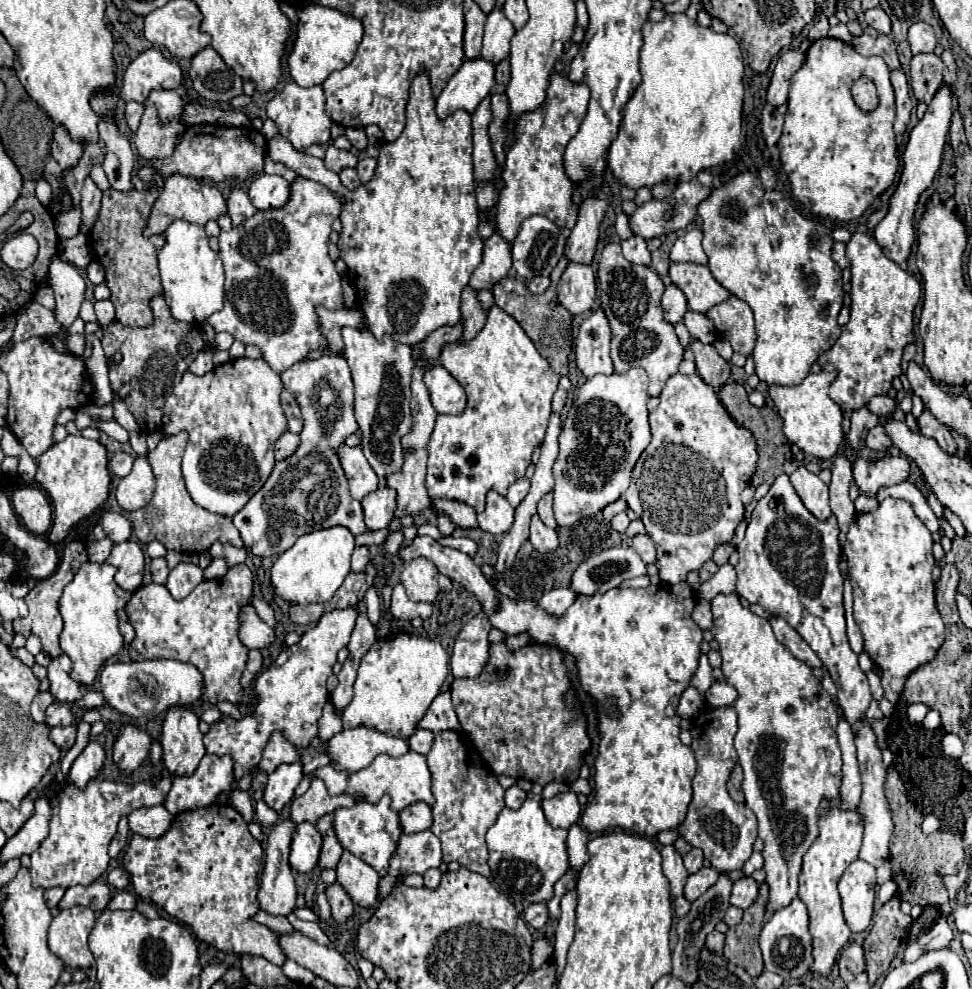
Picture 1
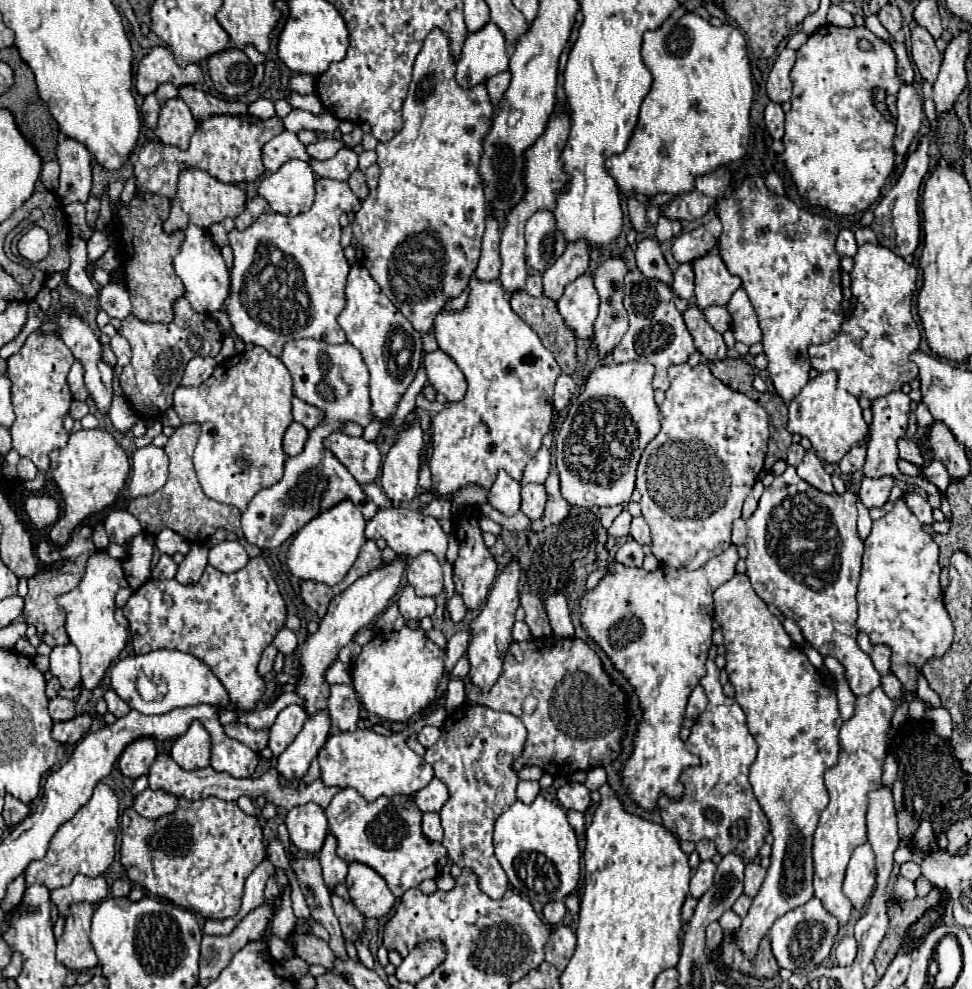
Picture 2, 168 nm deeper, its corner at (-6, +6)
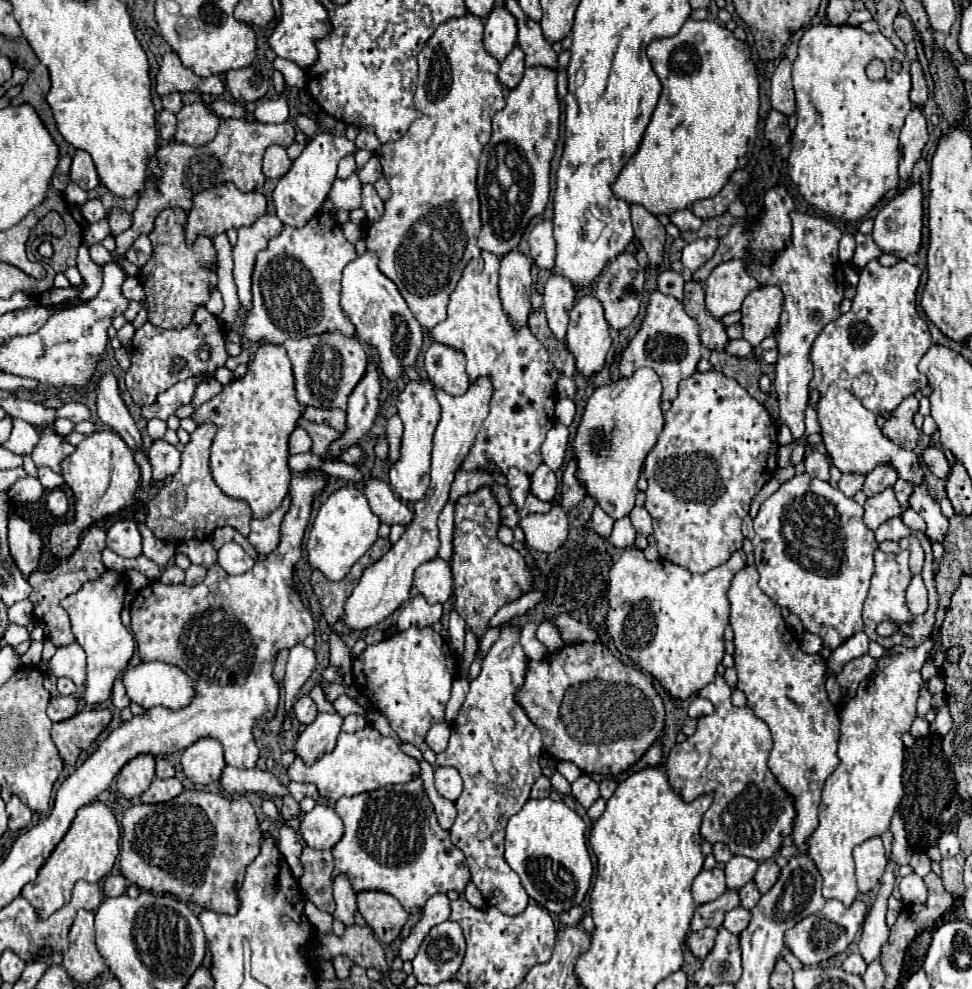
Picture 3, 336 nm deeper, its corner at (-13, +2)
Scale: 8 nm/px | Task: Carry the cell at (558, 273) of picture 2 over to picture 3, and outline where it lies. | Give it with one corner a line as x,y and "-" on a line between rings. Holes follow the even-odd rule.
551,276
545,284
543,310
547,314
549,328
557,340
565,340
569,312
575,306
575,296
577,296
577,292
567,278

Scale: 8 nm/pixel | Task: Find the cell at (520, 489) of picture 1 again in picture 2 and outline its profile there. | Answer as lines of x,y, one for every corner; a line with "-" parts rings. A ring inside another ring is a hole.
540,448
540,452
526,464
526,470
522,474
520,484
526,486
530,482
538,482
544,484
544,480
548,478
550,472
550,450
548,448

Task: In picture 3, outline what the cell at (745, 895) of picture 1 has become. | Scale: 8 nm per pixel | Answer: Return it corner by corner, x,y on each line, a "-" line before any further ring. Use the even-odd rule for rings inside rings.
773,858
761,862
761,864
759,864
759,870
757,870
757,874
755,874
755,884
757,884
759,892
761,892
761,894
769,892
769,890
773,888
773,884
777,882
779,874
781,874
781,868
775,864

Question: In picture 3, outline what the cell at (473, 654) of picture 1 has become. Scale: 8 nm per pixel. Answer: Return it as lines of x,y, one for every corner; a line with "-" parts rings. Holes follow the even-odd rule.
503,624
499,640
485,654
481,674
475,680
471,680
471,690
463,706
459,708
455,722
451,724
451,738
449,738
447,750
437,754
437,766
455,766
465,782
465,788
455,802
459,814
451,828
451,842
459,850
463,850
467,864
471,868
471,880
479,888
485,902
489,906
499,908
503,914
509,914
509,916
517,916
525,910
525,906
529,904
529,894
521,886
519,876
509,868
509,864
503,858
505,826
507,826
509,816
521,810
521,806
529,800
531,786
541,776
539,756
543,748
539,728
529,720
529,716
525,714
525,710
519,706
515,698
515,692
525,682
525,668
527,668
527,658
519,642
519,630
513,624

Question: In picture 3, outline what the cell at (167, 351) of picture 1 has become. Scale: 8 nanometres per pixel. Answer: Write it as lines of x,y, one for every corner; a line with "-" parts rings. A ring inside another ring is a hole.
205,306
197,308
193,322
183,330
163,330
153,326
151,322
145,322
135,332
131,350
133,356
131,356
131,366
125,374
125,382
133,402
139,406
153,404
157,394
165,392
179,380
187,380
203,372
213,374
229,358
225,350
225,330
219,324
217,316
209,314

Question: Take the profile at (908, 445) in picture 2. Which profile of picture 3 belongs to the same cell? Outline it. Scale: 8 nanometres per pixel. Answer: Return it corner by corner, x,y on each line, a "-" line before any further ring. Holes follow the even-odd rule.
929,446
929,448
925,448
925,452
923,452
921,458
923,458
925,466
927,466
937,478
947,478
947,476
949,476
951,464
949,464
947,456
943,454
943,450
939,450
939,448
935,448
935,446

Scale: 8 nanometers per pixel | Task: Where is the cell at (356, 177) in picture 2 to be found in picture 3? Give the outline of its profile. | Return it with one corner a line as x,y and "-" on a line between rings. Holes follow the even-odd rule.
365,184
363,186
363,210
367,212
367,220
375,222
381,218
383,214
383,200
377,196
373,184

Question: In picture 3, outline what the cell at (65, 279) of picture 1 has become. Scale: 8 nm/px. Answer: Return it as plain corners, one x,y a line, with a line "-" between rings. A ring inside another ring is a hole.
105,374
97,384
97,414
103,424
113,428
127,442
131,450
143,450
141,432
121,400
117,378
113,374

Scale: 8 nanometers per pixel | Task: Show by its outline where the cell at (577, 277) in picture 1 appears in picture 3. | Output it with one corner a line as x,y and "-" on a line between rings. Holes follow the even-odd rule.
585,294
577,300
575,308
569,316
569,328
567,328
567,348
575,356
575,366
581,374
593,376
605,366
607,352
611,348
611,336
609,336
609,324
603,316
601,302
593,294

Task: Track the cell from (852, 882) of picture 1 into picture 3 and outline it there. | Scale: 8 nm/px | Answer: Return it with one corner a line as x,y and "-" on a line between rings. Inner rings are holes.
879,836
865,840
853,850
855,858
855,876
857,876
857,888
859,892
869,892
879,878
885,872
887,858
885,858
885,846

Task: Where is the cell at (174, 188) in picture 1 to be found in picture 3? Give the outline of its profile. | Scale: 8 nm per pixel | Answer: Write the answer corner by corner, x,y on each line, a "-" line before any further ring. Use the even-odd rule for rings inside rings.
227,182
223,186
215,186
211,190
199,192
193,198
193,208
189,212
189,222
187,222
187,244
191,246
197,236
217,236
227,232
229,228
241,228
241,226
251,226
261,214
267,212
267,198
261,192
239,192
235,184

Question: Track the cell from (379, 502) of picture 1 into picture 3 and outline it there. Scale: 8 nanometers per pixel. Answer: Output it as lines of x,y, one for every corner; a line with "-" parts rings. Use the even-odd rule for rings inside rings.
429,378
409,380
405,384
405,390
401,390
397,396
397,410
399,410
401,422
405,426
405,434
401,440
401,458
399,458
399,462
395,462
391,466
389,482
391,482
391,488
395,490
395,494
403,502
413,504
413,502
421,500
429,488
429,462
431,462
429,450
431,450
433,430
439,422
439,412
441,412
441,406
435,398
435,384

